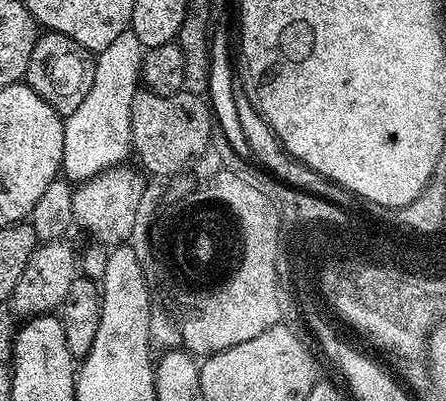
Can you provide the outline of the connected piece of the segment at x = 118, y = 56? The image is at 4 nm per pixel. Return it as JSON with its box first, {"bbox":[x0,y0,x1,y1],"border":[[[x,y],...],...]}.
{"bbox":[62,30,144,183],"border":[[[126,30],[95,56],[92,87],[76,111],[63,120],[62,171],[67,180],[74,183],[90,180],[106,169],[123,164],[131,156],[131,105],[141,80],[144,53],[135,33]]]}

